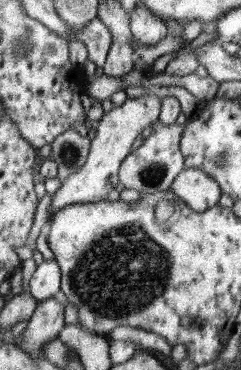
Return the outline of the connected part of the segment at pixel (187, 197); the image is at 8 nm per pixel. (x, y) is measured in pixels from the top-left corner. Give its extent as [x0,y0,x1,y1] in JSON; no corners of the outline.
[170,167,222,213]

